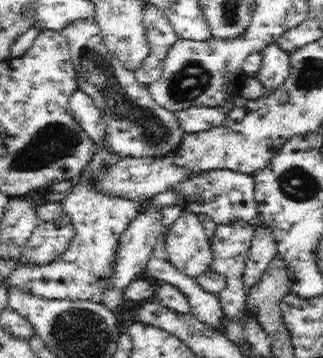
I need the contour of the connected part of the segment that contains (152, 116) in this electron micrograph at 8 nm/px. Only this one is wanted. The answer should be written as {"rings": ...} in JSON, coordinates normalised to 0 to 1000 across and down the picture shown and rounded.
{"rings":[[[294,47],[235,56],[211,67],[189,92],[217,120],[241,198],[245,246],[285,271],[316,316],[316,335],[328,352],[316,369],[316,411],[372,444],[498,444],[545,430],[582,369],[563,358],[542,316],[489,296],[455,237],[427,229],[415,201],[390,201],[378,176],[341,151]]]}

